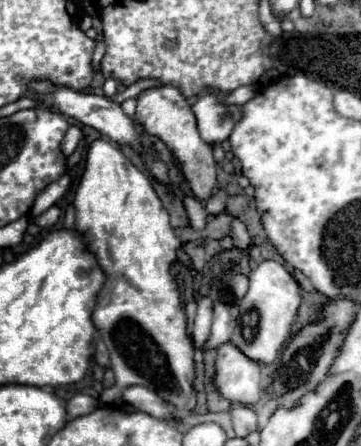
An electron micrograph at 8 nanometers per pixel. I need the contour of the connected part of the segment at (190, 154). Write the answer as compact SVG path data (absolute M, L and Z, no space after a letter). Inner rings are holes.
M149 87L137 95L135 119L173 151L193 195L199 199L209 199L209 193L215 185L215 159L211 147L199 137L189 101L175 87Z

